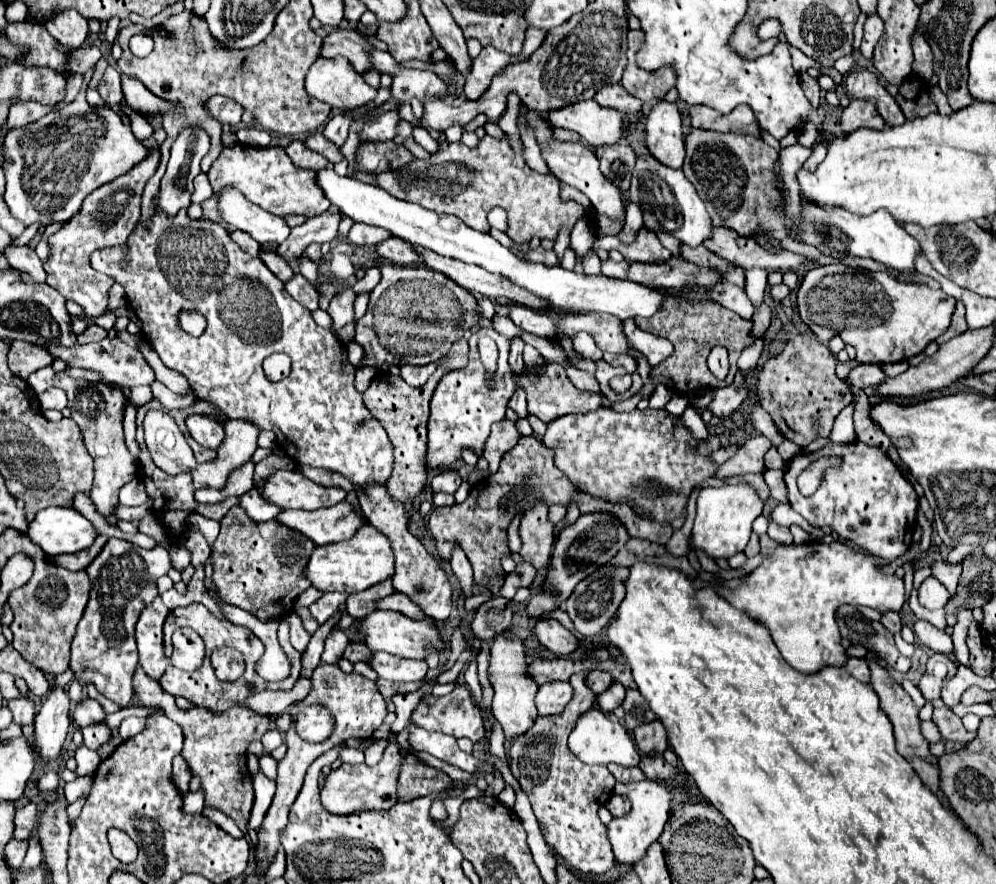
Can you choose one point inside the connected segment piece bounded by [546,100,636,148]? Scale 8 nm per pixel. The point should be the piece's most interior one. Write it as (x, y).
(599, 126)

